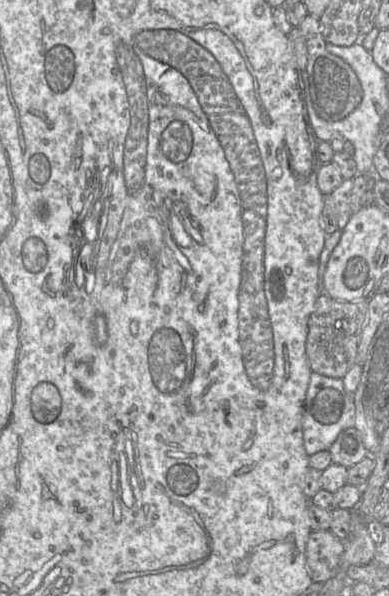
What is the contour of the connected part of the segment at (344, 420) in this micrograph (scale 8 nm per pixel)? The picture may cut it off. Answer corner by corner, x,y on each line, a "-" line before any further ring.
311,372
303,407
303,444
308,456
328,451
339,434
354,427
354,394
346,391
342,378
332,378

